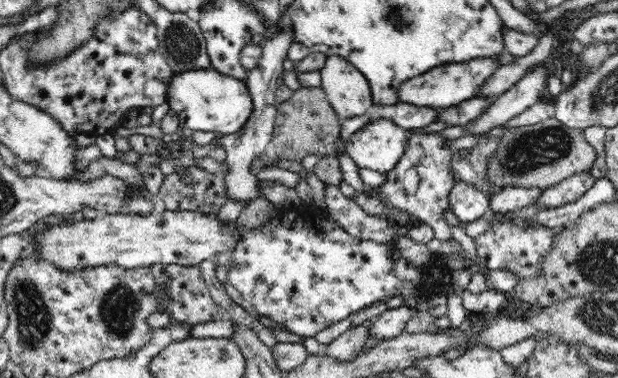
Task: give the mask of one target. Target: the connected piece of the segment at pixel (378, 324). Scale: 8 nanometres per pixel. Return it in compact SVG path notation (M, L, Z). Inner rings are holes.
M405 304L393 309L384 308L384 312L375 321L369 323L371 324L369 337L377 337L380 341L397 337L405 329L405 325L413 317L413 313L415 310Z

